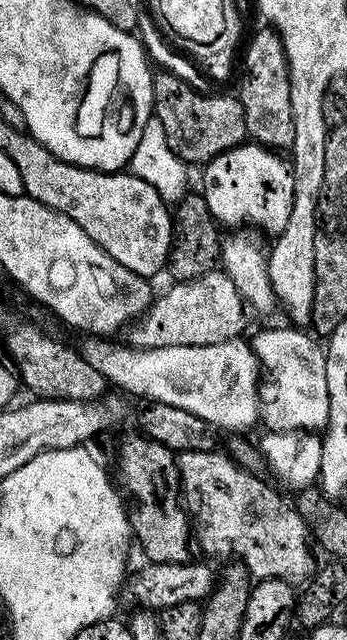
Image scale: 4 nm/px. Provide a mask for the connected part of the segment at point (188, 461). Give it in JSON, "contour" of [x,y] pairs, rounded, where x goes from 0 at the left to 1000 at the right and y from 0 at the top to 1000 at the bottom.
{"contour":[[[625,702],[611,703],[530,703],[510,711],[513,719],[513,745],[519,748],[519,772],[530,780],[530,789],[539,803],[548,806],[553,817],[556,833],[565,836],[565,847],[585,853],[605,866],[620,866],[628,872],[646,872],[640,875],[660,873],[660,866],[677,866],[671,869],[689,880],[709,884],[712,894],[720,897],[723,905],[752,906],[758,903],[804,903],[821,909],[839,913],[862,913],[859,909],[879,911],[885,905],[908,895],[911,883],[905,884],[905,866],[893,861],[893,841],[899,847],[899,828],[888,823],[885,811],[873,809],[859,802],[856,795],[839,794],[836,797],[824,791],[813,791],[810,778],[790,769],[787,763],[767,753],[752,753],[732,741],[718,741],[718,733],[700,731],[660,708],[628,709]]]}

